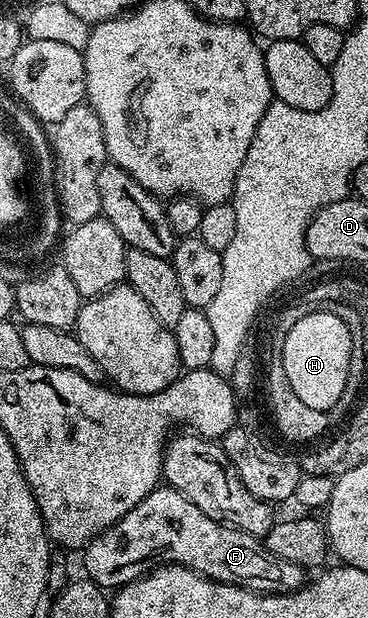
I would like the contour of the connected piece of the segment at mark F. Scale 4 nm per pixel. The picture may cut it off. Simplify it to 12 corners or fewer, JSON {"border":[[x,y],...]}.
{"border":[[154,488],[85,545],[84,575],[122,588],[182,564],[253,592],[306,569]]}

